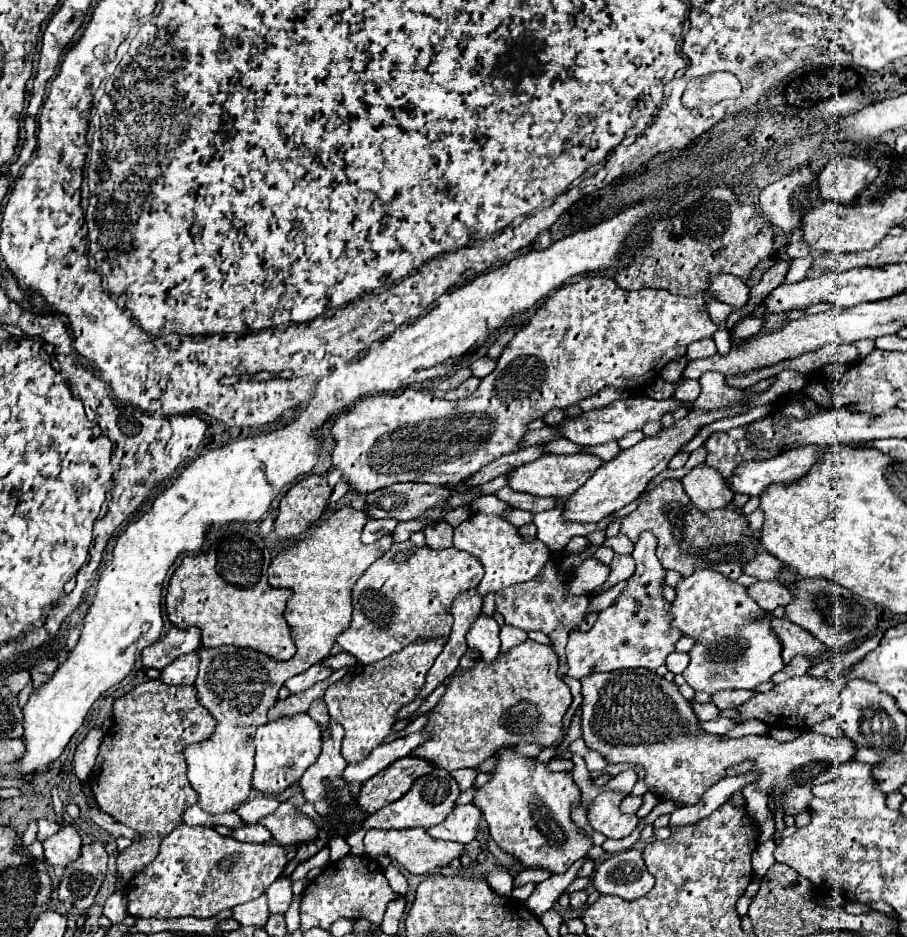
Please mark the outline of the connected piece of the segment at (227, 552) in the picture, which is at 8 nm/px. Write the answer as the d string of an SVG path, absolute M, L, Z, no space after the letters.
M247 528L229 530L229 534L217 544L211 546L205 554L195 558L185 558L183 564L175 570L175 576L169 582L167 588L167 616L173 622L173 626L187 630L191 626L197 626L201 630L203 646L239 646L239 648L251 648L255 652L263 652L265 656L271 656L273 660L289 660L295 654L295 638L291 636L291 628L287 620L283 620L283 612L287 606L287 600L293 596L291 590L275 590L267 582L267 570L271 564L271 552L267 550L263 538Z

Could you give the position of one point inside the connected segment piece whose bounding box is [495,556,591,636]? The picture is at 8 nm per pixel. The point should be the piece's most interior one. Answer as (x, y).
(544, 604)

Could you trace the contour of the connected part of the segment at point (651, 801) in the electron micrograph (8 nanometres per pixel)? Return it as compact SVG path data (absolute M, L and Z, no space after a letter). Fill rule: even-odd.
M647 791L643 795L643 803L639 810L636 812L637 817L639 820L644 818L653 810L653 808L659 803L660 799L655 796L652 792Z

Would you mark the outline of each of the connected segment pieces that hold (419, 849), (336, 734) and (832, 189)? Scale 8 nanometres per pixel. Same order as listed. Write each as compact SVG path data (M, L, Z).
M371 828L365 834L363 844L365 844L365 854L369 858L375 858L377 854L387 852L411 874L425 874L425 872L433 872L437 868L447 868L451 864L451 860L461 858L461 854L465 852L465 844L451 842L451 840L437 840L437 838L429 836L429 832L425 828L407 828L407 830L375 830L375 828Z
M331 720L331 734L329 736L323 734L321 756L311 768L307 768L307 772L303 774L299 784L303 788L305 800L315 806L317 814L331 816L331 820L335 820L335 816L339 816L339 824L351 824L351 820L355 820L355 824L351 824L351 832L347 832L347 836L351 836L353 832L363 828L363 824L369 816L359 816L359 808L355 808L355 794L351 792L347 780L343 780L343 768L347 768L347 762L341 756L341 740L343 740L343 728Z
M833 158L819 174L819 192L823 200L837 200L841 204L853 204L863 188L869 188L879 170L863 160Z

